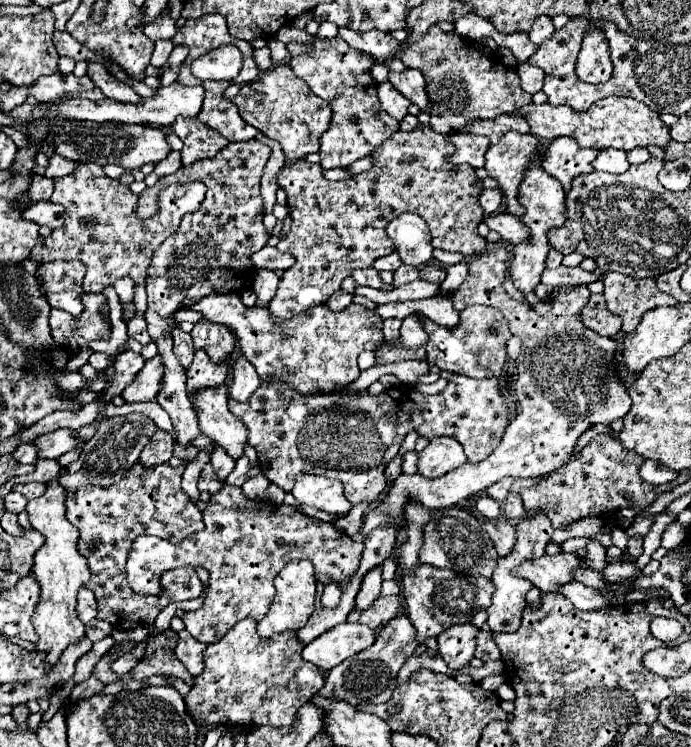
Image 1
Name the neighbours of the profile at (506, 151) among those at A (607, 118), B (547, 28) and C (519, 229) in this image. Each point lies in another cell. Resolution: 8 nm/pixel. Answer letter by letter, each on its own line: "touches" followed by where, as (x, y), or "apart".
A: touches (535, 135)
B: apart
C: touches (512, 214)

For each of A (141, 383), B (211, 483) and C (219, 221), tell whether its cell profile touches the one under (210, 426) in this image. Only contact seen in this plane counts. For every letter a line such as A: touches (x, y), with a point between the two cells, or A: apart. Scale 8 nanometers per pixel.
A: apart
B: apart
C: touches (195, 415)

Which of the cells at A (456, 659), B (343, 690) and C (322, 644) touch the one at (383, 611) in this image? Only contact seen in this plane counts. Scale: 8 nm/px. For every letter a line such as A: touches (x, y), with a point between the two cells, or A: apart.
A: apart
B: touches (389, 619)
C: touches (363, 624)

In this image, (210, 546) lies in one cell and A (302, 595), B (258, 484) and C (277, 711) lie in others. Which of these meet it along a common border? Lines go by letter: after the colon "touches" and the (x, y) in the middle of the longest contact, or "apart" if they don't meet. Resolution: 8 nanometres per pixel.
A: touches (278, 574)
B: touches (249, 497)
C: touches (231, 627)

